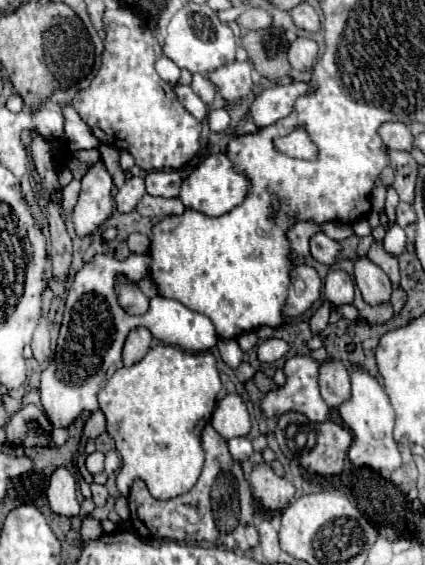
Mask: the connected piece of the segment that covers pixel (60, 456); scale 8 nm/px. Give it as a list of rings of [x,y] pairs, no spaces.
[[[84,410],[70,426],[68,426],[68,440],[64,446],[60,448],[42,448],[42,446],[34,446],[34,448],[26,448],[26,454],[34,460],[34,470],[44,474],[44,476],[50,476],[56,468],[64,466],[64,468],[72,468],[72,456],[80,444],[80,434],[82,434],[82,426],[88,418],[88,412]]]

